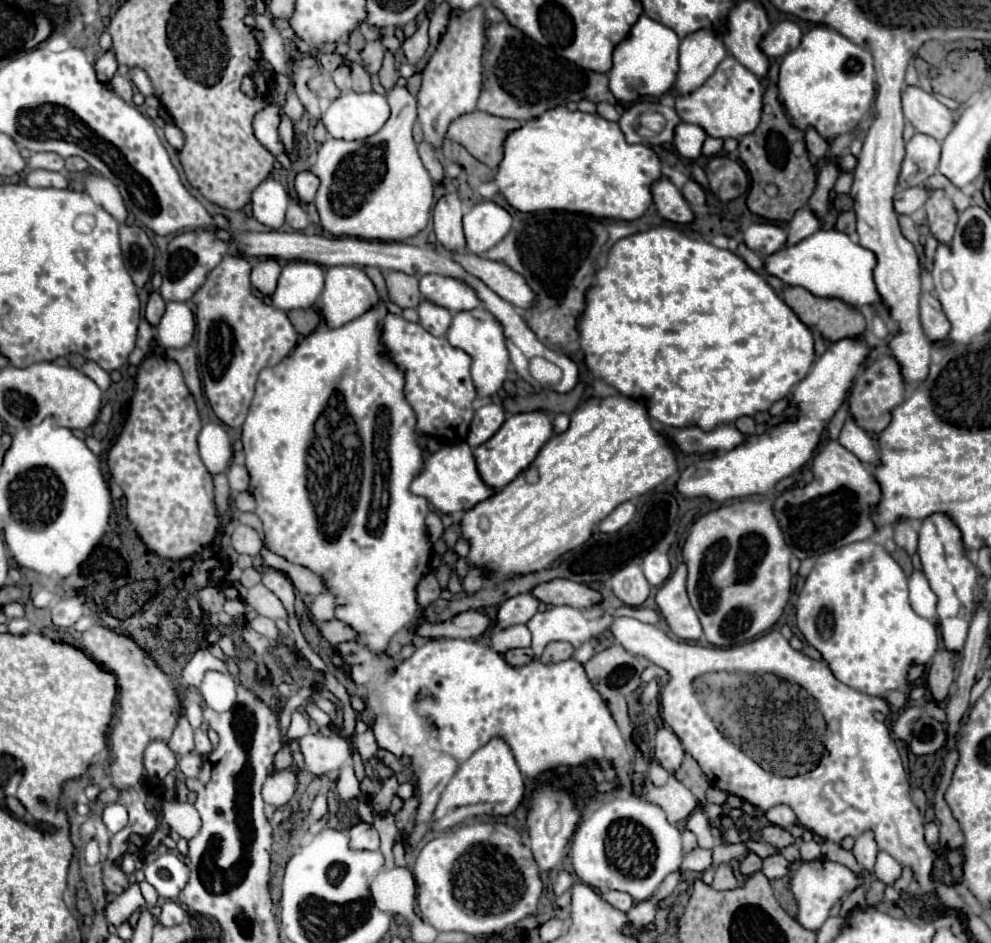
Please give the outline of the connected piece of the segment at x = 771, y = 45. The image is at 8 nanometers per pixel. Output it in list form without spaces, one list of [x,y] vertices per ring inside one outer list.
[[[783,20],[775,26],[775,30],[771,30],[763,38],[761,50],[771,58],[779,58],[797,48],[799,42],[801,42],[801,28],[791,20]]]

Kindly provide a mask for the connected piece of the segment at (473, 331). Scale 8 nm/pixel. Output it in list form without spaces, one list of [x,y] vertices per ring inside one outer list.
[[[485,308],[459,312],[453,316],[451,328],[447,332],[447,340],[453,348],[461,348],[473,358],[471,376],[473,376],[479,398],[493,396],[503,386],[507,372],[509,372],[509,352],[507,352],[505,340],[503,340],[501,324]]]

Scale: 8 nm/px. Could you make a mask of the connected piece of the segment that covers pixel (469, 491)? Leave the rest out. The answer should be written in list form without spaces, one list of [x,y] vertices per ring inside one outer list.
[[[465,442],[443,446],[441,450],[433,452],[423,462],[421,472],[411,482],[411,492],[427,498],[427,502],[433,504],[443,514],[459,514],[459,512],[471,510],[477,502],[481,502],[493,494],[493,490],[481,480],[477,466],[475,466],[475,458],[471,454],[471,448]]]

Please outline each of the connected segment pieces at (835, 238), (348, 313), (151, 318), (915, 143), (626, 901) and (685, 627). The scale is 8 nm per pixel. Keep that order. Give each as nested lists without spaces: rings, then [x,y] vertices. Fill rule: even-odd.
[[[819,228],[813,236],[801,240],[791,248],[781,248],[779,252],[765,258],[765,270],[777,278],[781,278],[787,286],[803,286],[813,292],[813,296],[837,298],[845,300],[845,304],[853,308],[877,306],[887,314],[887,308],[881,304],[881,294],[877,292],[873,280],[873,268],[877,258],[873,252],[849,240],[847,234],[839,230],[823,230]]]
[[[333,266],[325,272],[325,288],[321,292],[319,308],[329,328],[339,328],[341,324],[347,324],[349,320],[355,320],[357,316],[369,312],[369,308],[375,308],[377,304],[379,304],[379,294],[373,282],[359,266]]]
[[[151,292],[151,298],[149,298],[149,302],[147,302],[147,312],[145,312],[147,322],[155,328],[155,326],[159,324],[159,320],[161,320],[163,312],[165,312],[165,302],[163,302],[163,298],[161,298],[157,292]]]
[[[913,134],[905,150],[907,154],[903,160],[901,174],[899,174],[899,186],[901,188],[921,186],[929,176],[937,172],[941,144],[927,134]]]
[[[615,890],[605,892],[603,894],[603,900],[609,902],[613,908],[617,908],[621,912],[629,912],[631,906],[633,906],[633,898],[629,894],[625,894],[625,892],[615,892]]]
[[[685,562],[679,564],[675,574],[659,588],[655,596],[655,604],[659,612],[665,616],[669,628],[673,634],[677,634],[681,640],[697,640],[701,638],[701,622],[697,614],[693,612],[693,606],[689,604],[687,598],[687,588],[685,588],[685,576],[687,568]]]

